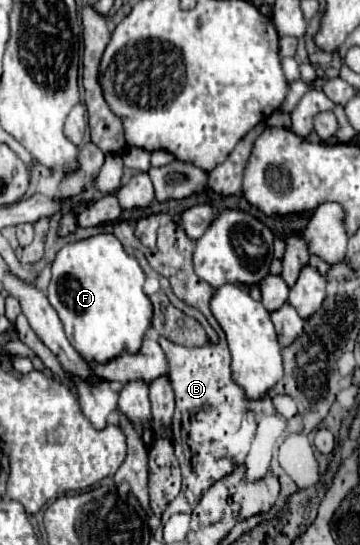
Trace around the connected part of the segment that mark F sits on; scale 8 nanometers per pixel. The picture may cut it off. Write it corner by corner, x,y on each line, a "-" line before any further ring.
97,234
91,238
75,240
71,244
65,244
53,264
51,264
51,282
47,290
47,298
55,312
59,314
65,334
73,348
85,358
85,360
95,360
95,362
109,362
117,358
123,350
127,352
137,352
141,346
141,340
145,336
145,330
151,324
153,308
149,298
143,292
143,282
145,274
135,260
135,256
129,256
119,238
115,234

